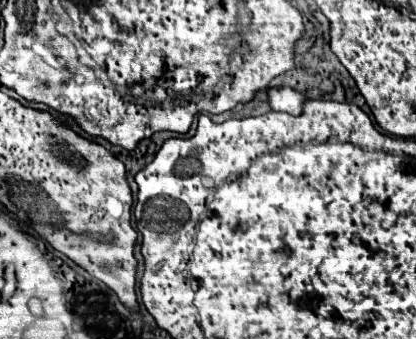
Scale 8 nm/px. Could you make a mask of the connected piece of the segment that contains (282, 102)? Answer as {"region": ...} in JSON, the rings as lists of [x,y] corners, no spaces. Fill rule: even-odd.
{"region":[[[283,86],[283,88],[269,90],[269,102],[271,102],[273,110],[281,110],[281,112],[299,116],[303,112],[303,104],[307,102],[307,96],[295,88]]]}

